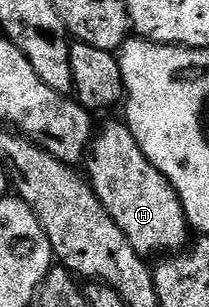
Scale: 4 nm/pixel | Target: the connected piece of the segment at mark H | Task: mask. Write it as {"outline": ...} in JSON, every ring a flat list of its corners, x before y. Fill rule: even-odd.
{"outline":[[107,121,98,126,91,139,91,148,87,150,86,165,86,180,105,211,109,211,113,223,121,227,121,235,129,239,133,251,141,255,174,255,188,244,187,216,177,191,169,179,149,163,126,123]]}

